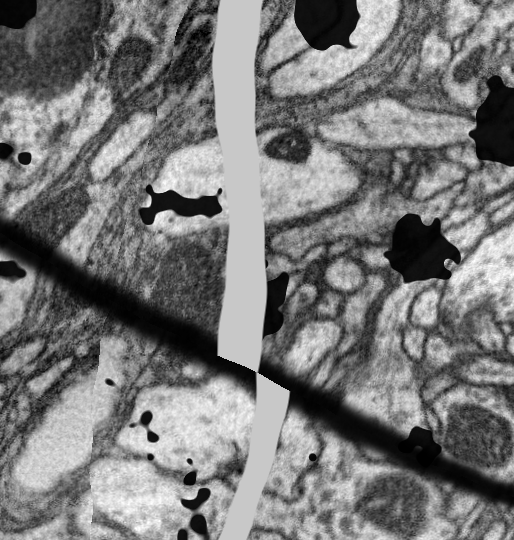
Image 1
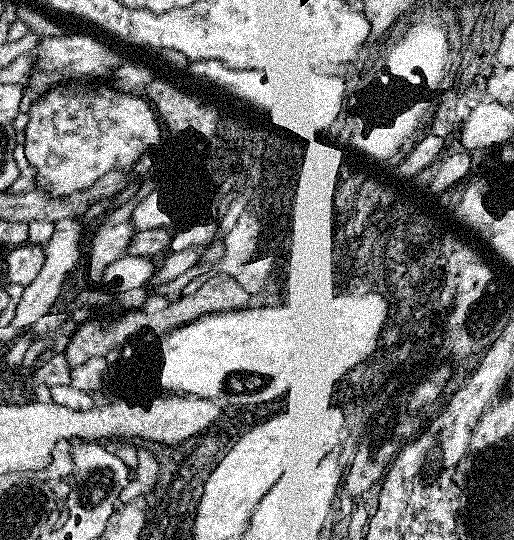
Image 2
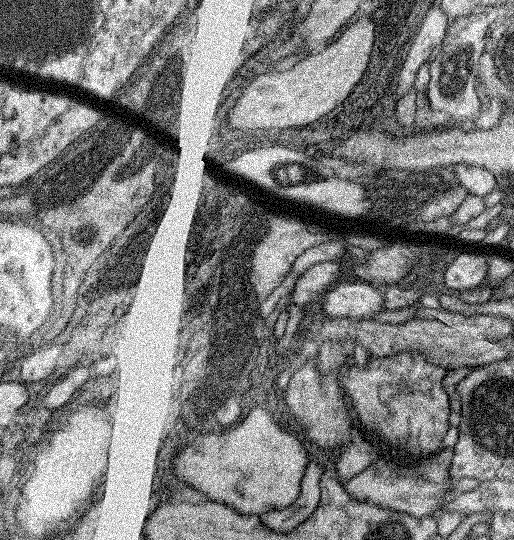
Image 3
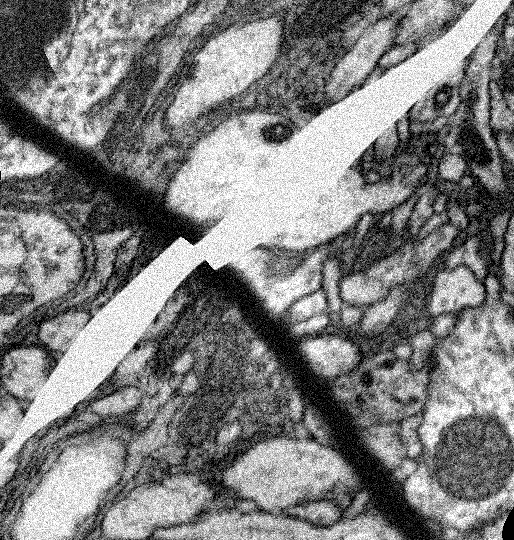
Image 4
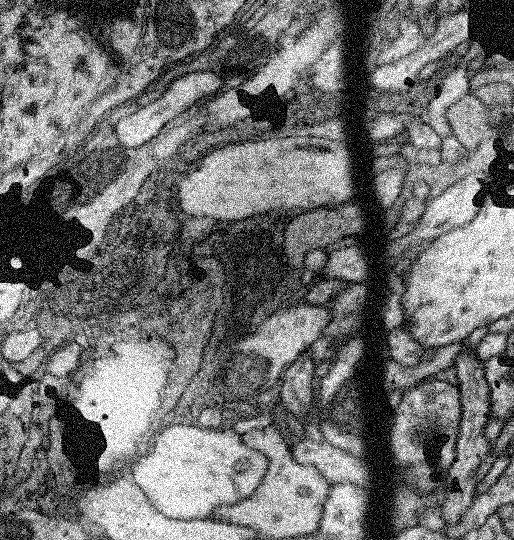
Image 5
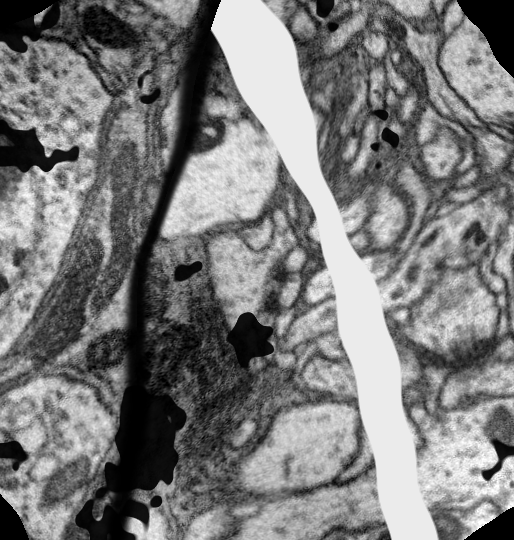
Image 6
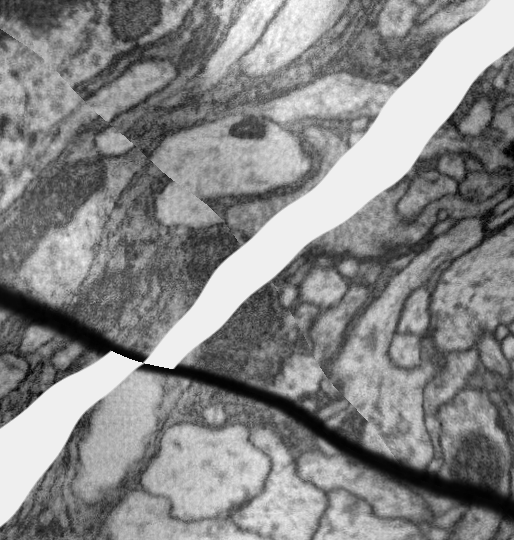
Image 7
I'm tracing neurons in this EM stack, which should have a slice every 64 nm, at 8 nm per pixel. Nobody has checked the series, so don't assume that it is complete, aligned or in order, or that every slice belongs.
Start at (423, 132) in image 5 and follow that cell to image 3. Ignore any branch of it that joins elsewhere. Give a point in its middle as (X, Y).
(477, 182)

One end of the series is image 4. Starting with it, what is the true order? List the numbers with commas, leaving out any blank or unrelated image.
4, 6, 3, 2, 1, 7, 5

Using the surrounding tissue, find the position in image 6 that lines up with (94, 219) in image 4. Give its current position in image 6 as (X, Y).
(96, 355)

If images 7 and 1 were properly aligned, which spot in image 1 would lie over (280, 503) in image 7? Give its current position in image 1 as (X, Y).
(284, 455)

